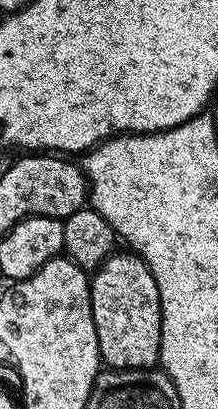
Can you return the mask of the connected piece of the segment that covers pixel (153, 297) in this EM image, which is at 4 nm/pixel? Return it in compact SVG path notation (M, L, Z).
M131 251L113 252L91 276L90 300L93 325L96 326L98 354L107 368L116 371L149 371L160 363L160 337L162 336L162 306L159 289L147 263Z

